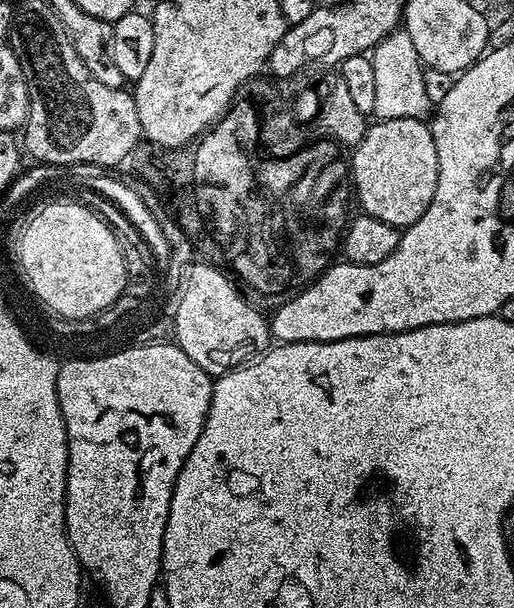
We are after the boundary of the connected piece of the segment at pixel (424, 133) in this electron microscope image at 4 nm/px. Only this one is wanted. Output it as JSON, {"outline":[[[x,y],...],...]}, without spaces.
{"outline":[[[416,118],[379,120],[374,126],[371,124],[350,157],[350,177],[357,202],[360,201],[362,205],[361,210],[376,220],[386,221],[401,229],[411,227],[429,208],[437,188],[439,172],[431,126],[425,120]]]}

